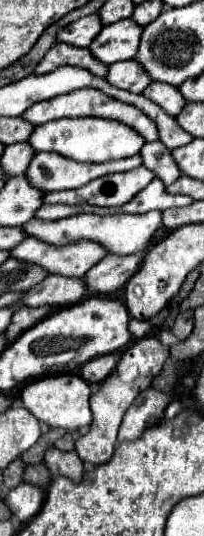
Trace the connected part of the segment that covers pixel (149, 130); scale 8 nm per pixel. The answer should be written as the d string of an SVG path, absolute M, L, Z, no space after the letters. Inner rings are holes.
M96 88L76 90L76 92L68 94L68 96L52 98L52 102L40 102L40 106L32 106L32 110L26 110L22 118L32 122L34 126L40 126L40 124L46 124L46 122L58 120L58 118L80 118L80 116L98 116L98 118L118 120L118 122L124 122L124 124L132 126L136 132L140 132L146 138L146 142L158 140L156 124L146 114L140 114L140 110L136 110L136 106L128 106L128 104L116 100L116 98L108 98L106 94L100 94L100 90L96 90Z

